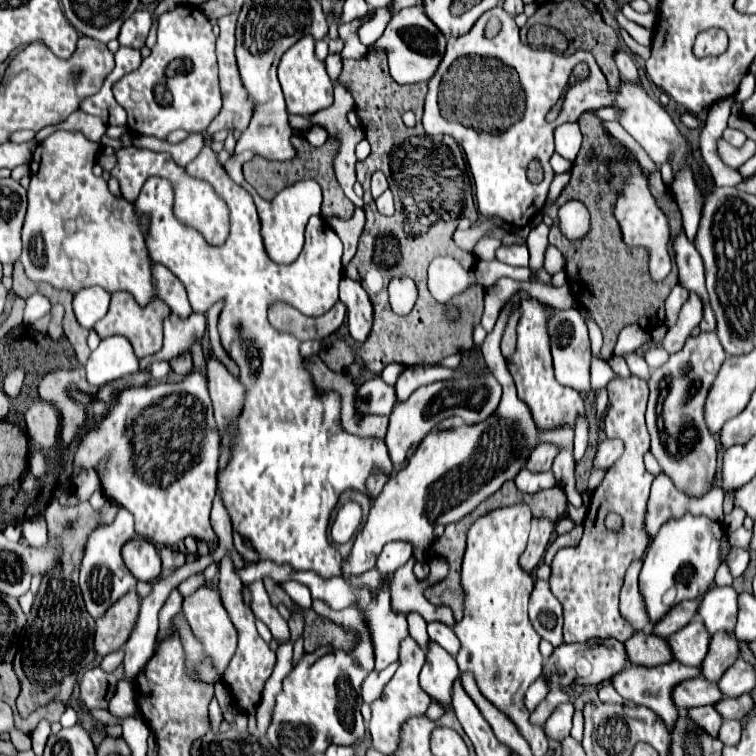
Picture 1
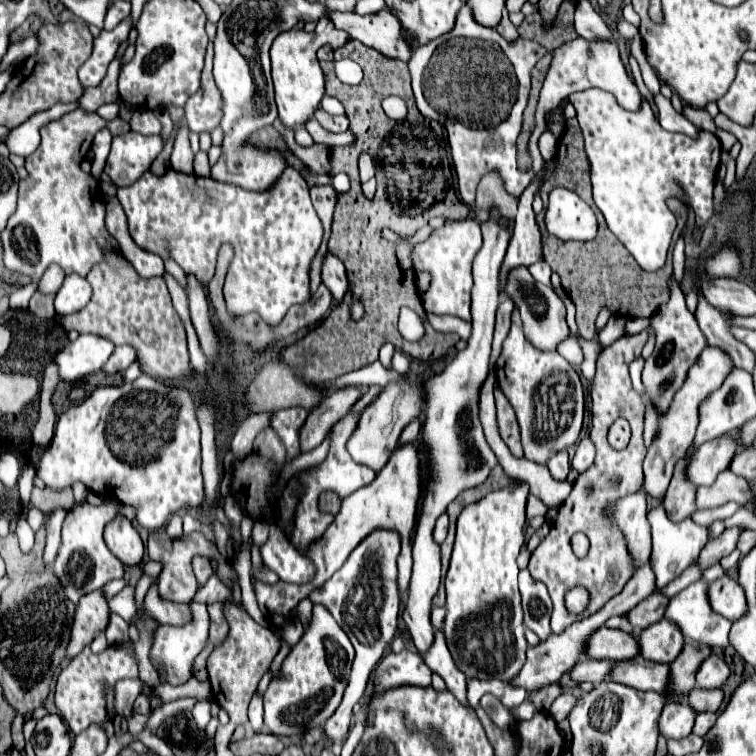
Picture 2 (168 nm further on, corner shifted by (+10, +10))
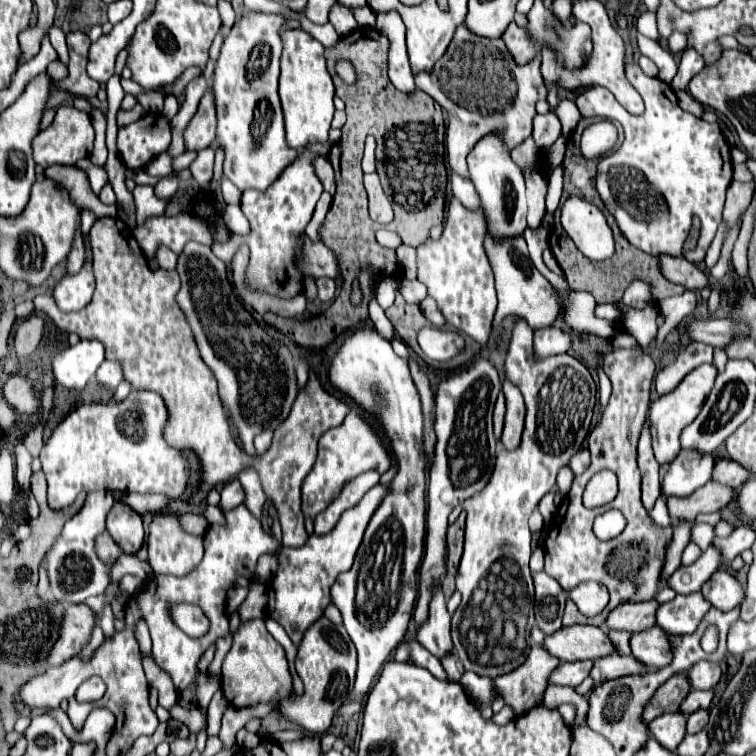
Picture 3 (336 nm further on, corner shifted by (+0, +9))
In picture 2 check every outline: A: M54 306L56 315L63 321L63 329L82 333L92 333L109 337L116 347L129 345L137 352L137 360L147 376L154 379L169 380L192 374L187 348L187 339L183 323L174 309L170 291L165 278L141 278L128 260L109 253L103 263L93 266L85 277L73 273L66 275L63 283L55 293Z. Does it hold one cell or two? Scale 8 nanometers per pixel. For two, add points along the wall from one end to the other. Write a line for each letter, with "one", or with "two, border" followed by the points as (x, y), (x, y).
A: two, border (85, 277), (91, 285), (91, 298), (77, 311), (61, 317)

